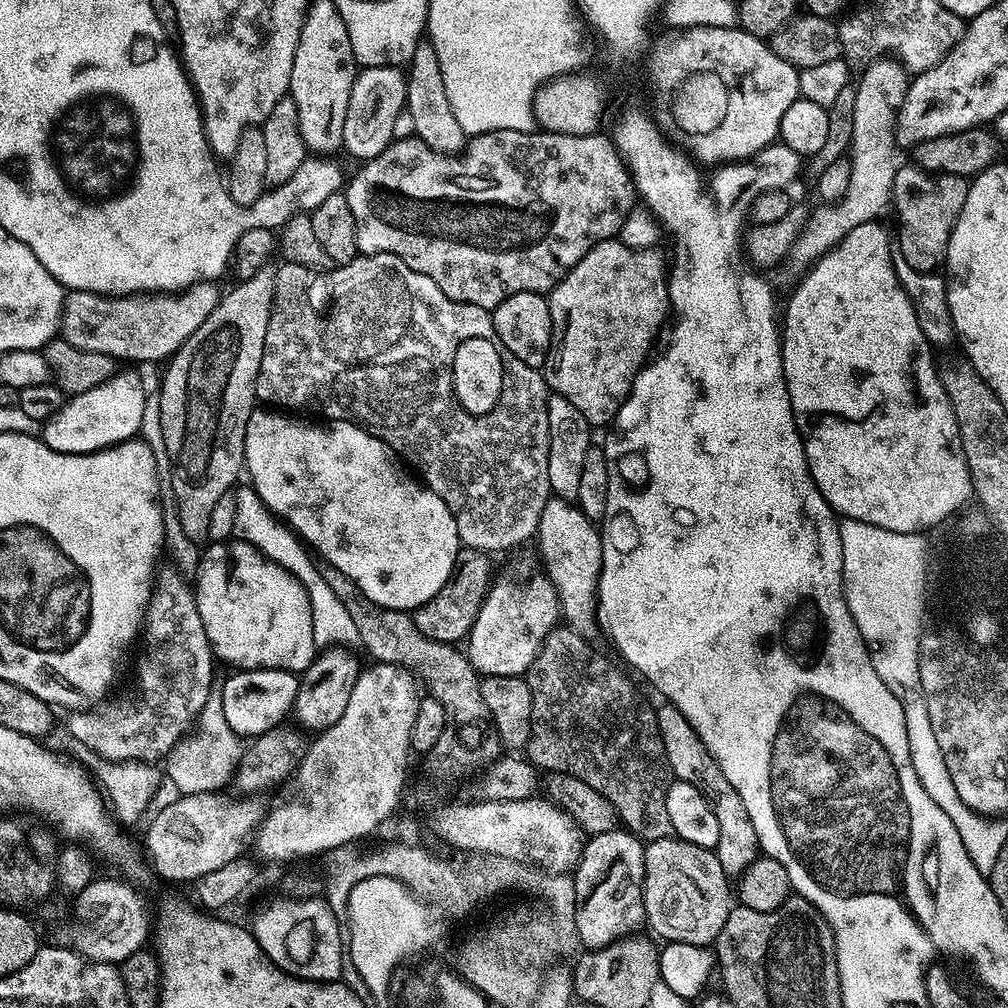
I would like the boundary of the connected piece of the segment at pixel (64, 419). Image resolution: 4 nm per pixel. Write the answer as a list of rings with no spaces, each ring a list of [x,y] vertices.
[[[119,375],[103,383],[102,386],[94,386],[94,390],[86,390],[82,394],[65,399],[62,410],[54,414],[49,420],[43,421],[42,439],[50,450],[69,452],[70,454],[82,454],[83,452],[101,452],[104,448],[111,448],[114,444],[120,444],[123,440],[131,440],[139,433],[142,426],[142,414],[146,389],[140,385],[136,376]]]

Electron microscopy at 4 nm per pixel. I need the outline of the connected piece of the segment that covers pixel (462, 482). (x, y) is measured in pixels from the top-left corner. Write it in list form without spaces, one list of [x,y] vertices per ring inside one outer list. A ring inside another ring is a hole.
[[[357,254],[349,262],[333,267],[327,273],[328,284],[320,284],[315,271],[300,265],[281,263],[276,273],[276,293],[272,303],[270,314],[270,326],[266,330],[266,342],[262,362],[256,379],[256,399],[268,406],[275,406],[280,410],[300,410],[305,408],[308,412],[321,412],[321,417],[328,420],[349,420],[352,424],[358,424],[367,428],[370,434],[374,434],[386,447],[389,448],[401,461],[407,462],[418,473],[419,479],[428,485],[446,506],[450,506],[450,514],[454,514],[454,522],[458,526],[458,538],[465,548],[473,548],[479,552],[497,554],[507,548],[516,548],[533,539],[536,535],[538,518],[542,518],[542,506],[553,495],[550,486],[550,474],[548,473],[548,455],[550,454],[550,422],[548,421],[548,398],[550,389],[545,373],[538,368],[526,366],[526,362],[518,362],[510,350],[500,348],[501,362],[504,364],[504,381],[500,401],[492,412],[485,416],[472,416],[456,400],[455,388],[452,385],[452,367],[454,356],[458,351],[461,341],[469,337],[496,338],[494,322],[489,309],[479,308],[473,304],[460,304],[452,300],[426,274],[418,274],[402,262],[394,254],[374,254],[365,256]]]

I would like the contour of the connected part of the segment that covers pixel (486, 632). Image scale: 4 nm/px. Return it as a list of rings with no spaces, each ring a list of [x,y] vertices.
[[[520,556],[517,560],[510,561],[501,572],[499,569],[495,573],[494,583],[488,590],[488,597],[478,610],[478,618],[474,618],[474,626],[468,631],[466,655],[481,677],[523,677],[539,654],[541,646],[544,645],[544,639],[551,634],[553,628],[557,627],[561,619],[559,590],[544,568],[533,557],[532,560],[528,556]]]

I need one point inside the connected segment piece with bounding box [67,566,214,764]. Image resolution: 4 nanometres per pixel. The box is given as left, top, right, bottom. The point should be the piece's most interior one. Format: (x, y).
(174, 667)

